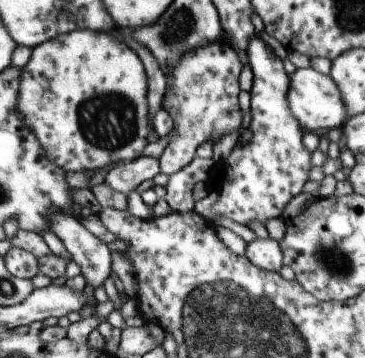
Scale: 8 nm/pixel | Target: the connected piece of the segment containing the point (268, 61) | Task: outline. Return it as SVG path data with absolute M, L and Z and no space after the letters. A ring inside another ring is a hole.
M259 35L252 39L247 55L254 73L254 84L250 91L250 126L254 131L254 139L248 145L238 143L230 156L217 164L207 182L210 192L197 202L196 209L208 221L229 217L246 226L254 221L263 224L272 222L272 219L284 215L284 209L290 205L290 201L304 191L312 159L304 143L307 131L292 111L292 76L284 65L284 59Z

